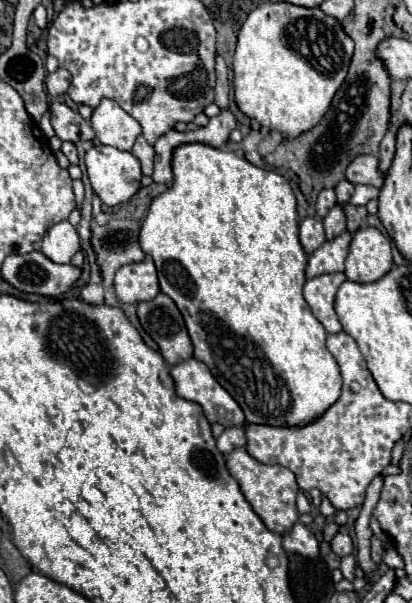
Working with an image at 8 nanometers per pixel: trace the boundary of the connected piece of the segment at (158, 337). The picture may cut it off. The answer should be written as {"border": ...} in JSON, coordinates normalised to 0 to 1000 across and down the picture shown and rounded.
{"border":[[[386,488],[362,501],[337,501],[333,524],[352,551],[381,574],[391,574],[391,587],[405,604],[425,607],[468,590],[468,570],[459,564],[449,531],[405,488]]]}

